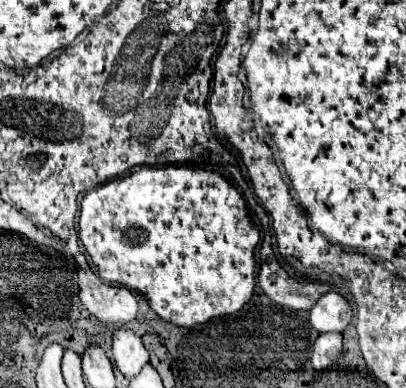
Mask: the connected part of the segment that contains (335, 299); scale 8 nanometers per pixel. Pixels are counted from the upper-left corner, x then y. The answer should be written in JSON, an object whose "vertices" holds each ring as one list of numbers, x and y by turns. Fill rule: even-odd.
{"vertices":[[328,291,326,295,322,295,322,299,310,311,310,325,318,333,328,331,342,333,350,321,352,321,352,307,336,291]]}

